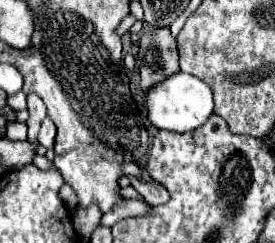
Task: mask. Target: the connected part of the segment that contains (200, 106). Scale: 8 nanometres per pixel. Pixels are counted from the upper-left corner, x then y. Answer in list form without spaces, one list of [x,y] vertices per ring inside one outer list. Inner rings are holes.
[[[177,72],[165,78],[163,82],[151,86],[145,92],[145,104],[147,104],[147,116],[149,122],[157,128],[165,130],[177,130],[177,132],[187,132],[195,130],[197,126],[205,124],[205,120],[213,114],[213,94],[211,88],[199,80],[193,74]]]

